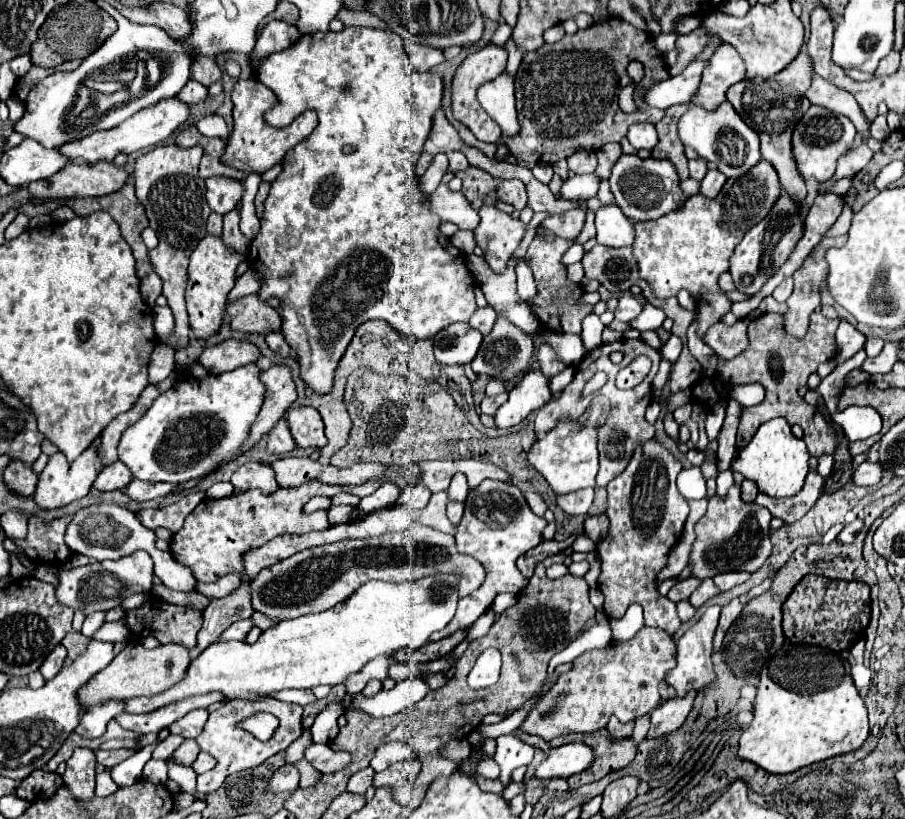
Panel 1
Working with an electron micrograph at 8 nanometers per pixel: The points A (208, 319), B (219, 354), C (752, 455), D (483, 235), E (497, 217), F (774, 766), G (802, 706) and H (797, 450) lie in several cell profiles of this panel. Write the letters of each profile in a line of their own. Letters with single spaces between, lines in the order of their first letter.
A
B
C H
D E
F G

